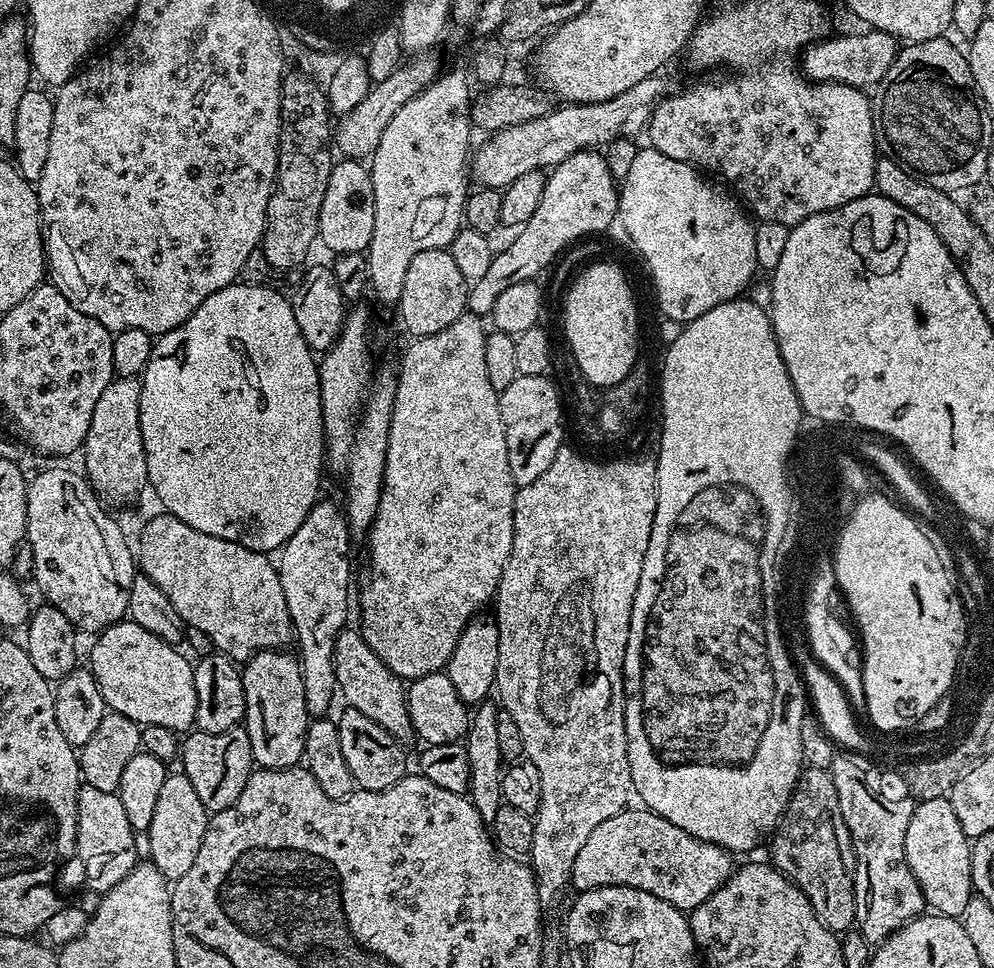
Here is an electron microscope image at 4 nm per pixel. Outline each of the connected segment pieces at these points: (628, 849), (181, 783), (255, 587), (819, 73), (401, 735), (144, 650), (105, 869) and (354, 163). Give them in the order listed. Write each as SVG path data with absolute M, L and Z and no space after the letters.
M629 806L624 811L614 814L614 818L606 818L594 829L594 834L586 838L586 846L578 850L578 858L574 862L574 870L570 881L576 890L585 888L601 888L602 886L630 886L638 890L646 890L646 894L654 894L654 898L662 898L662 902L670 902L679 912L690 914L714 890L721 888L734 871L733 853L727 852L717 844L702 842L686 830L678 830L674 822L666 822L658 814L648 811L643 806Z
M176 770L168 775L166 782L162 782L162 790L158 794L158 802L154 805L154 818L150 818L150 826L146 833L148 839L148 852L150 863L158 866L160 873L166 877L169 882L175 882L182 878L182 874L190 871L190 865L194 862L194 857L198 855L198 846L202 846L202 838L206 834L206 826L210 819L210 813L204 808L198 794L194 791L194 786L190 778L184 776L183 771Z
M159 514L160 516L152 516L144 524L144 529L140 532L140 552L138 548L138 568L143 575L150 578L150 582L154 582L154 586L158 586L158 590L162 590L162 594L166 594L166 598L170 598L170 606L174 606L174 610L180 616L181 621L187 626L196 627L203 633L210 636L215 651L225 655L233 662L247 662L249 658L256 652L267 652L269 650L280 650L285 647L284 644L293 639L292 619L290 618L290 610L286 610L286 594L282 594L282 582L280 574L275 563L272 564L267 555L263 552L255 552L246 546L242 546L238 542L230 542L222 538L214 538L214 534L202 534L202 530L194 530L194 526L186 526L186 522L182 522L178 518L167 514Z
M876 29L863 30L860 34L831 35L809 43L802 56L800 70L815 83L837 83L853 85L863 89L873 87L885 76L893 64L900 46L896 37Z
M346 626L334 642L334 674L336 687L339 695L344 695L345 705L366 714L366 717L373 719L396 740L408 742L408 739L413 739L405 681L393 674L384 665L382 658L378 658L378 654L370 650L370 646L355 627Z
M127 618L111 624L93 640L96 641L92 644L90 667L102 690L104 703L111 711L130 718L135 724L166 726L171 732L177 734L187 733L195 725L198 698L194 690L192 673L194 664L187 655L184 657L179 652L181 649L177 645L166 643L162 638L150 634L150 630L142 630L142 626L138 626Z
M81 783L76 793L78 802L78 822L76 823L76 856L84 867L84 880L87 891L106 893L122 878L126 878L128 869L138 863L136 856L137 833L133 832L126 818L126 810L122 806L119 795L106 790Z
M337 159L330 170L325 198L322 201L319 243L324 243L332 254L364 252L373 234L374 182L371 171L359 160Z

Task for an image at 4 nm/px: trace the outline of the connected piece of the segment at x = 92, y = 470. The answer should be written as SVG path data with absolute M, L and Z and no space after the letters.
M121 376L113 378L102 390L98 403L94 406L94 418L90 418L90 430L84 439L82 457L84 456L83 475L92 486L93 492L101 501L112 504L128 504L143 488L149 487L146 470L146 450L142 446L142 426L140 425L140 380Z

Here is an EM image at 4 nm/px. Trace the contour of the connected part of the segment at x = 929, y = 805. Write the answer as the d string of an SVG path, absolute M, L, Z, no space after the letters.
M939 796L919 801L910 814L910 826L906 826L906 862L924 895L924 903L933 913L941 916L963 917L966 906L974 895L972 887L972 844L970 838L958 826L958 814L954 814L951 799Z

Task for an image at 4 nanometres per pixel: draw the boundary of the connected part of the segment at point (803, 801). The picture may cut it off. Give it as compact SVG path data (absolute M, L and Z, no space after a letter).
M805 767L796 779L796 788L784 807L779 824L771 833L772 857L770 863L787 880L793 880L806 894L814 914L831 932L843 934L856 923L854 902L854 878L856 855L852 849L850 830L842 818L842 806L838 806L838 790L834 790L834 778L827 768Z

